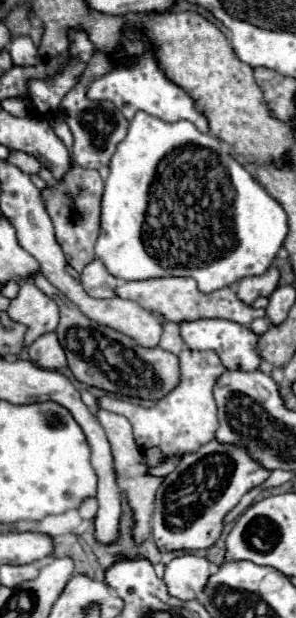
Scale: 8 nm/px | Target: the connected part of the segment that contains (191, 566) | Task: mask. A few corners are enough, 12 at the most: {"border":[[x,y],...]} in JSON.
{"border":[[181,555],[167,563],[169,595],[191,601],[209,575],[205,557]]}

